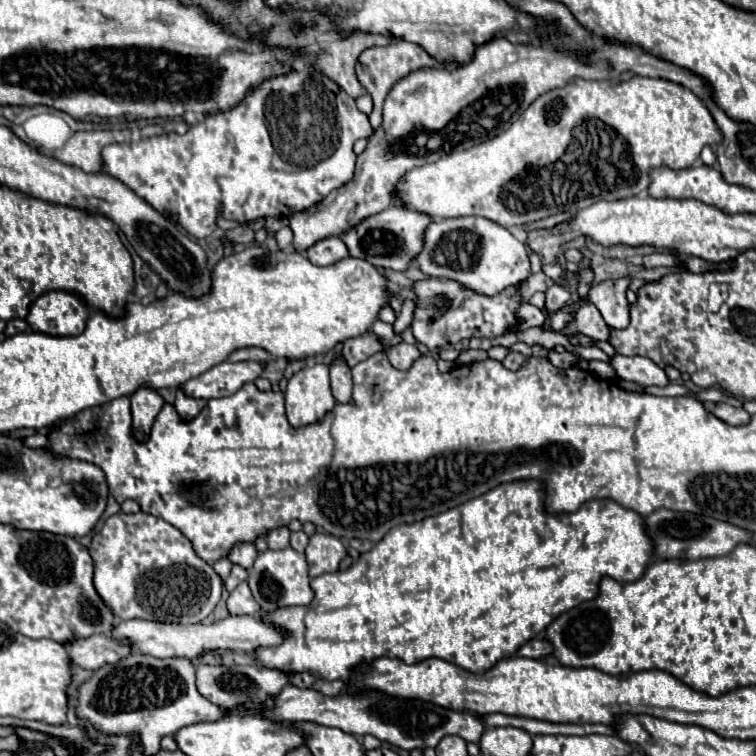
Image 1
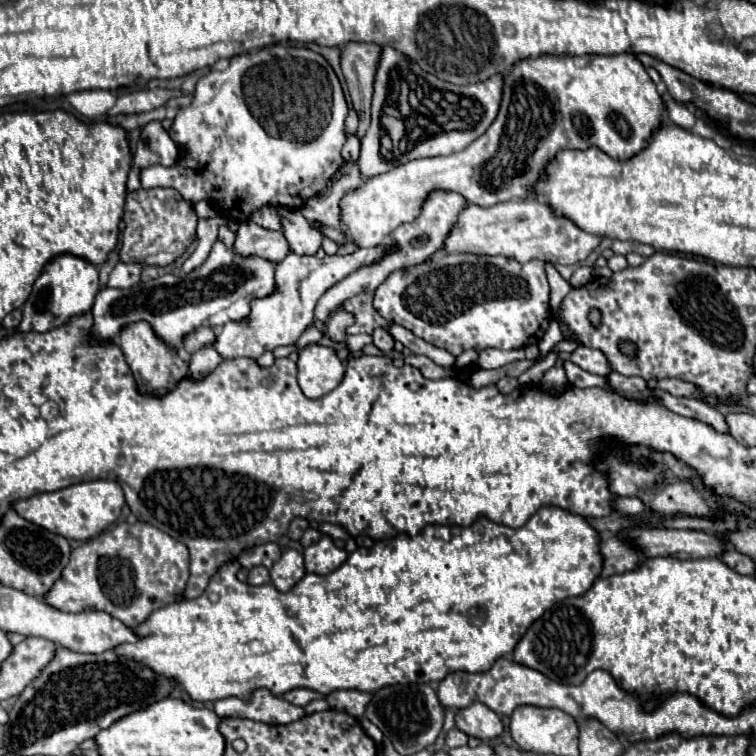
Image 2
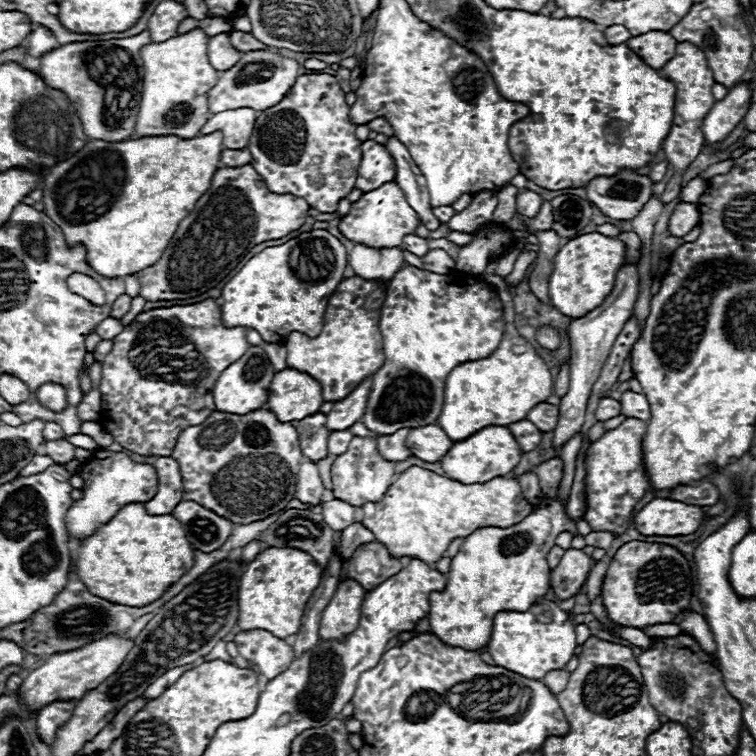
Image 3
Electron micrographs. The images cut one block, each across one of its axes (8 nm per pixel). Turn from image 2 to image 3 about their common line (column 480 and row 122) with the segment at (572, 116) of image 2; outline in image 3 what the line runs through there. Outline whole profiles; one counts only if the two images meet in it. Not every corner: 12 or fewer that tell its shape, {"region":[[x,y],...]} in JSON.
{"region":[[196,28],[140,48],[132,140],[194,138],[218,70]]}

